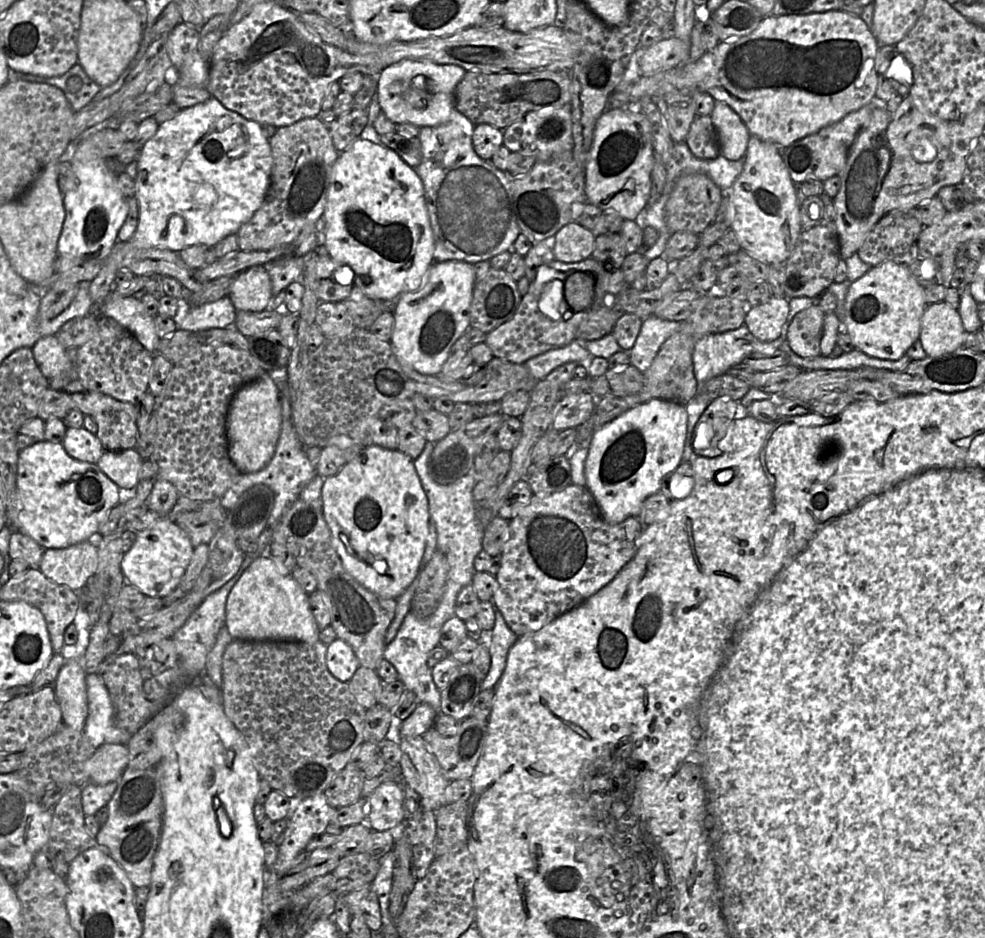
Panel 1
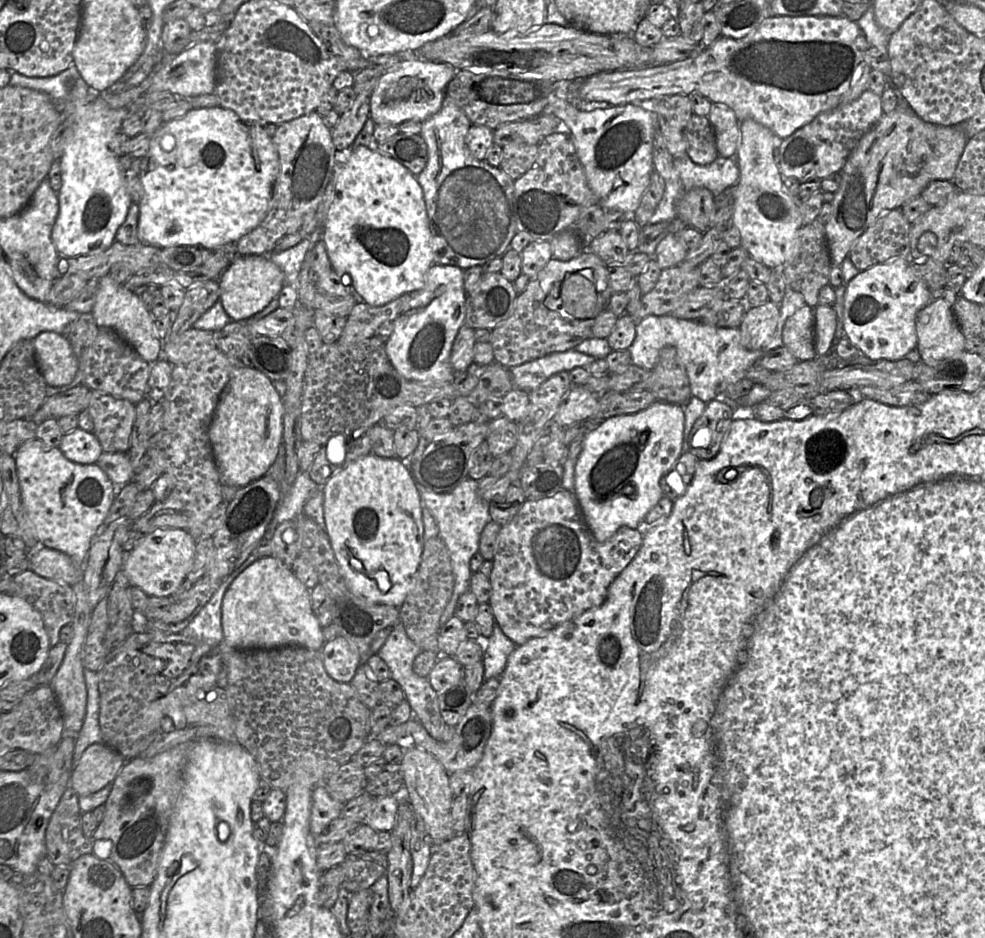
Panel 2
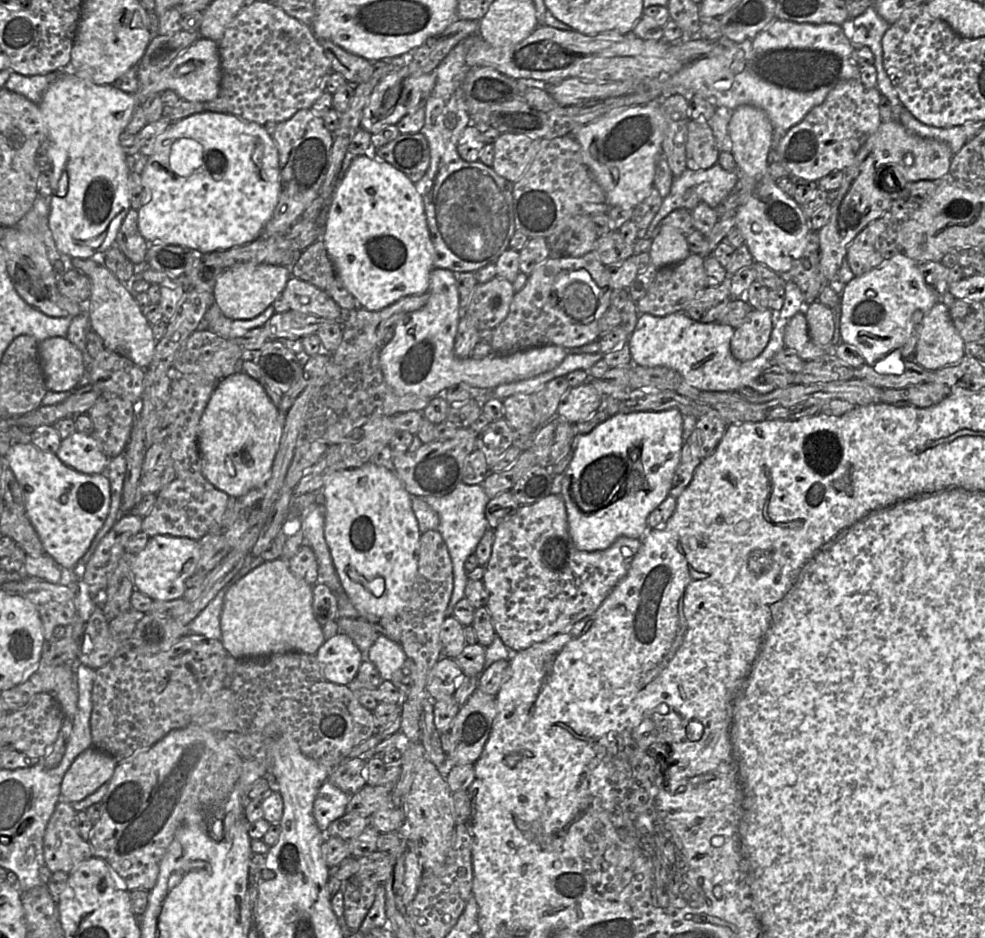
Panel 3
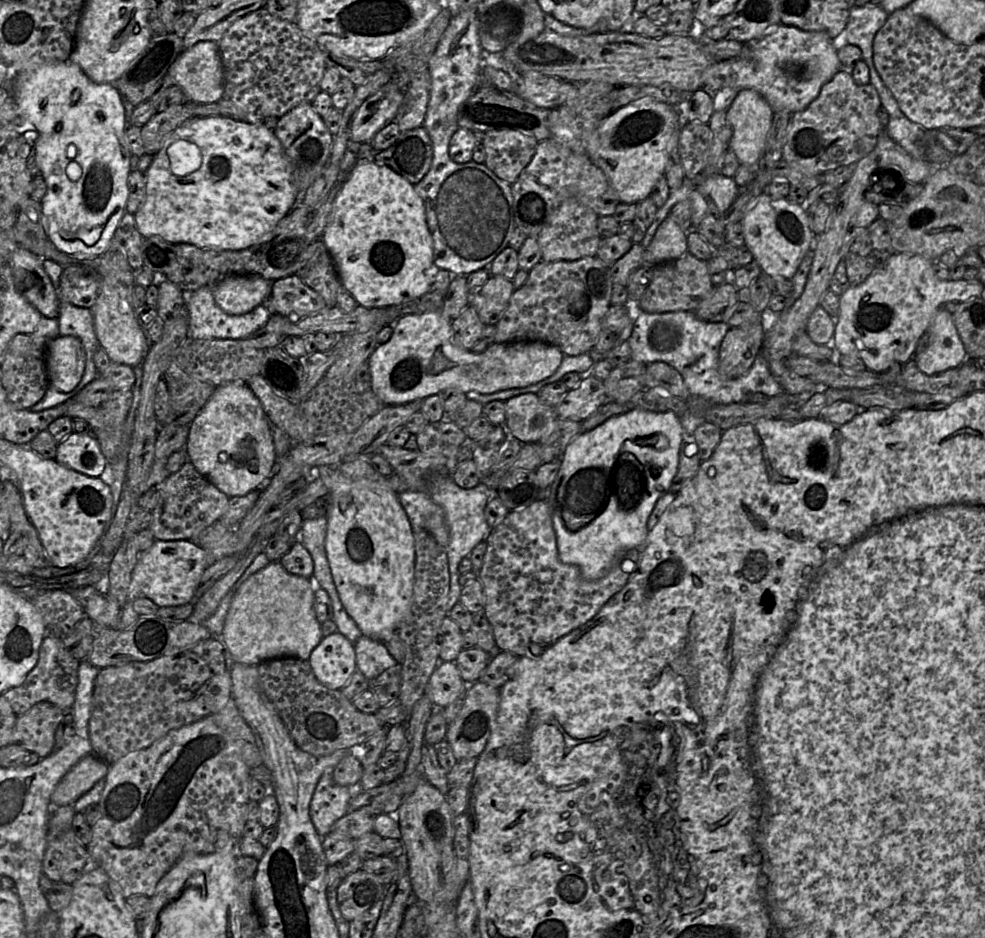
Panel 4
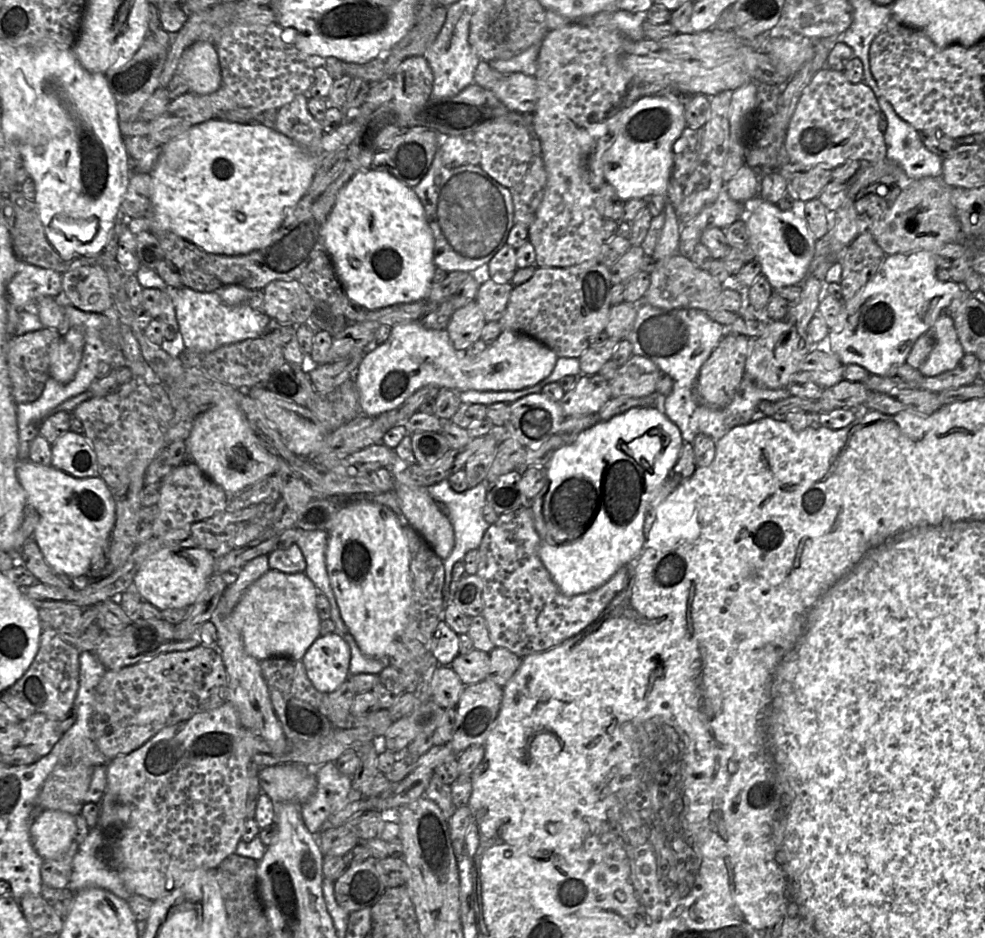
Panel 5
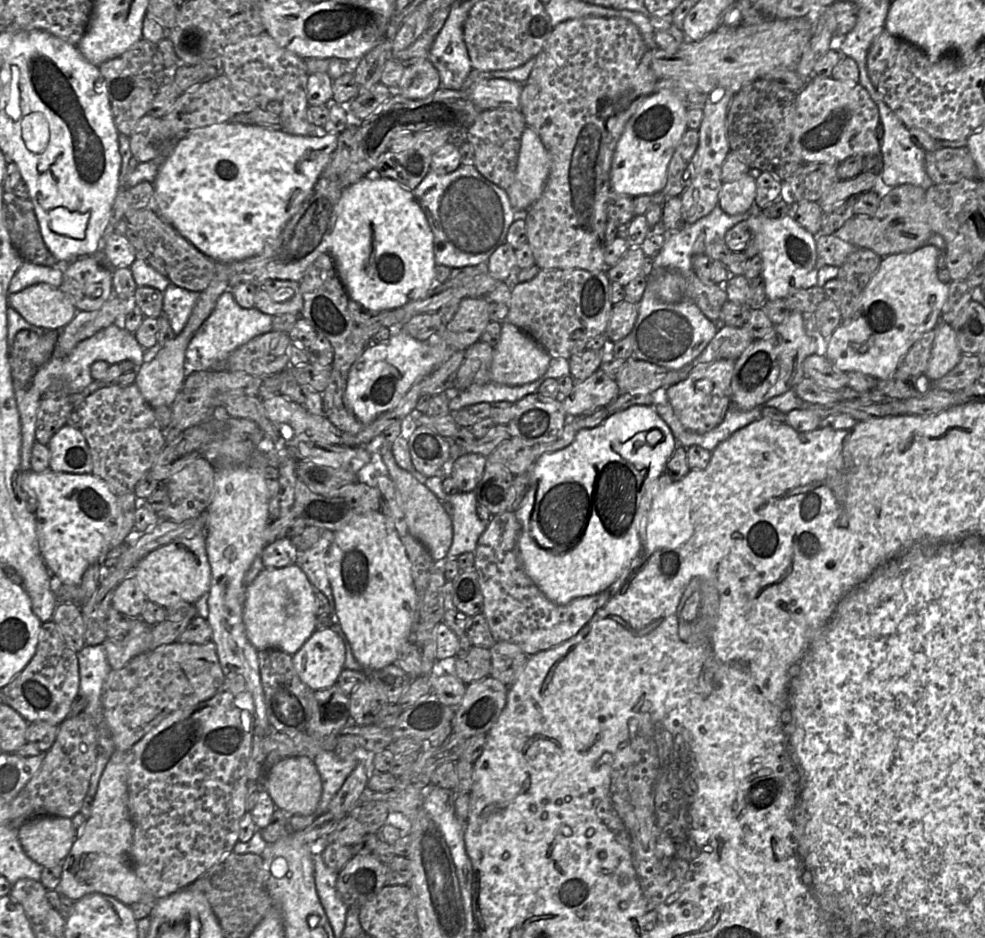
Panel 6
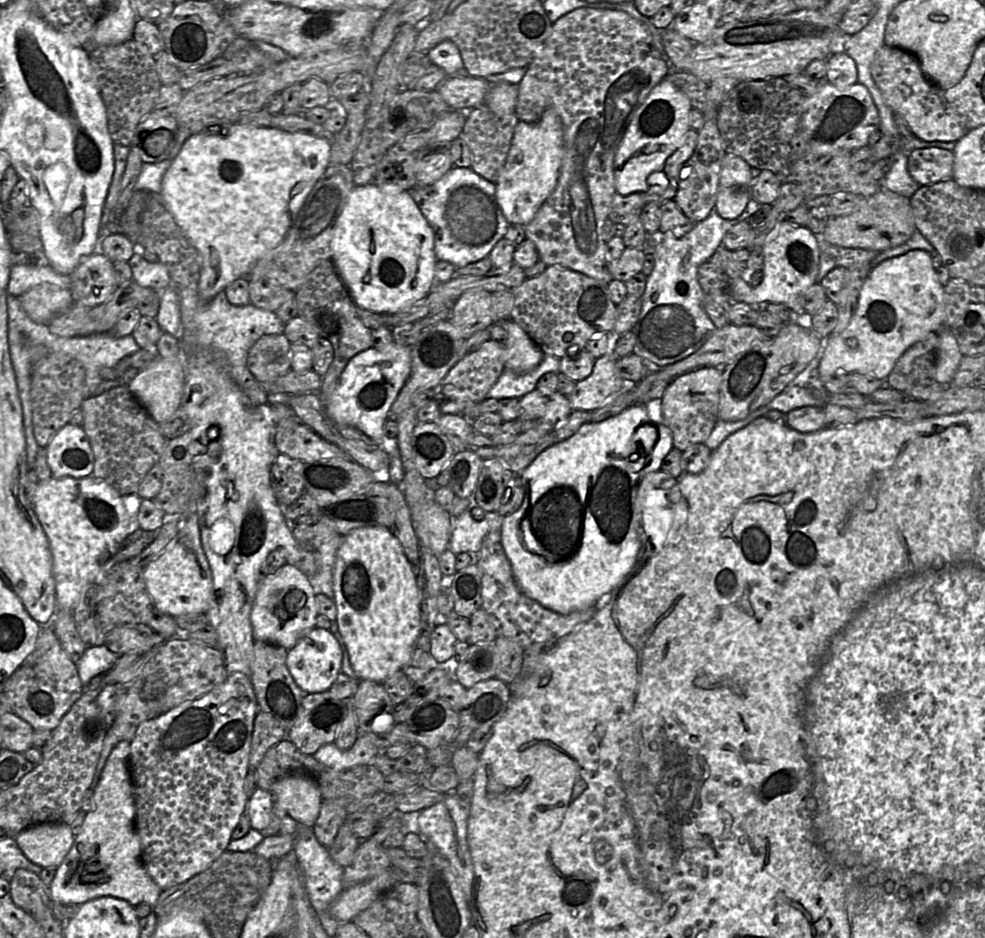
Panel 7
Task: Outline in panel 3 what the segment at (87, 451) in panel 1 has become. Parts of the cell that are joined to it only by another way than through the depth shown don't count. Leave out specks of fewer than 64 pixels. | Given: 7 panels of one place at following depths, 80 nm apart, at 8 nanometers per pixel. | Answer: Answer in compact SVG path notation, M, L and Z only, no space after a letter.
M79 431L62 439L56 454L66 466L84 474L106 472L110 460L96 436Z

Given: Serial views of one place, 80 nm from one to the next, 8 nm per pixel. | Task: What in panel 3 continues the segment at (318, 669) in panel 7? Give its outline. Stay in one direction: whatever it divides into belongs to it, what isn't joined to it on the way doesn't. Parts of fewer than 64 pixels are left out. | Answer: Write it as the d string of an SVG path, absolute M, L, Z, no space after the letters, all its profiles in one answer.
M343 633L326 639L315 655L323 676L338 685L352 682L362 663L361 650Z

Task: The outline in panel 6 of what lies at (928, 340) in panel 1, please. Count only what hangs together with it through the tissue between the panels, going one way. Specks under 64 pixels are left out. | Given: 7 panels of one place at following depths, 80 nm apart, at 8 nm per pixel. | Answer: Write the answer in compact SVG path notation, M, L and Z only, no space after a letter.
M940 321L935 332L931 357L925 372L933 382L950 372L963 355L955 331L950 324Z

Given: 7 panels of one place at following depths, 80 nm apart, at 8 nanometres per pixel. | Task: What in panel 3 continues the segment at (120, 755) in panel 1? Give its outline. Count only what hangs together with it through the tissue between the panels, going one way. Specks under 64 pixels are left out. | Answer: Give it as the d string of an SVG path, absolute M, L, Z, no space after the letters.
M94 746L87 748L66 771L60 786L60 800L74 803L86 798L108 783L117 764L109 754Z

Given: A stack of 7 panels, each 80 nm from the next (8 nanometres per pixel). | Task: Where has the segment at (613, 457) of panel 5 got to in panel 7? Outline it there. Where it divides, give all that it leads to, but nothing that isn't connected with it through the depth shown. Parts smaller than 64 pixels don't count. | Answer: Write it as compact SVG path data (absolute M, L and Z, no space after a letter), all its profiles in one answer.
M634 404L621 413L607 418L601 422L587 422L580 426L578 431L568 439L544 449L533 462L519 475L525 489L525 497L520 508L503 519L501 537L505 553L510 561L514 578L520 590L540 605L558 614L567 615L576 611L603 606L604 599L611 595L624 582L628 574L636 570L636 557L640 550L640 538L634 525L634 507L638 488L642 479L649 473L661 470L665 456L674 448L670 430L664 424L657 424L658 439L650 454L642 450L639 439L633 438L633 432L641 425L651 423L654 425L650 412L644 405Z

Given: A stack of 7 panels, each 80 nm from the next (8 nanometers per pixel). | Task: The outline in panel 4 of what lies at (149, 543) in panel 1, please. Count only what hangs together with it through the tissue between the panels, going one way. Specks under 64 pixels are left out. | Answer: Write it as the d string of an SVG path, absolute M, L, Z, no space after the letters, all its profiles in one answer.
M155 540L152 546L140 552L132 571L129 600L139 595L149 598L158 607L180 606L195 600L201 577L210 565L208 552L190 540Z

